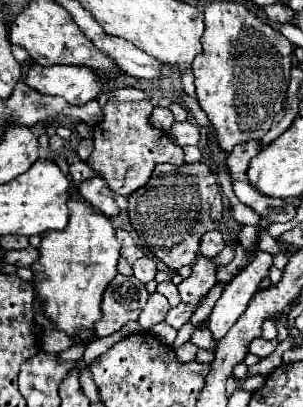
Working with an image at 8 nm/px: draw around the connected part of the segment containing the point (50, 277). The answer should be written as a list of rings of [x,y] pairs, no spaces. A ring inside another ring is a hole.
[[[70,196],[68,200],[70,208],[70,222],[64,230],[60,232],[44,232],[42,234],[42,244],[40,244],[40,258],[36,264],[32,264],[32,284],[38,296],[42,298],[42,310],[44,316],[54,324],[54,330],[60,330],[68,334],[72,340],[80,330],[94,330],[94,324],[102,316],[102,292],[108,286],[108,282],[118,274],[116,272],[116,262],[120,258],[120,242],[116,240],[114,228],[110,220],[98,212],[94,212],[84,200],[76,200]]]

